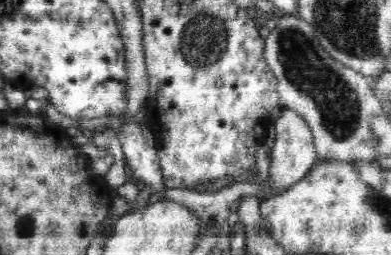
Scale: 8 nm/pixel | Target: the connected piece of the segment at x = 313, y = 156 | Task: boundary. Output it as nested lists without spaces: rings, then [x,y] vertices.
[[[284,109],[272,128],[274,144],[270,153],[269,182],[270,195],[277,195],[301,181],[310,167],[319,159],[314,137],[306,121],[295,110]]]

